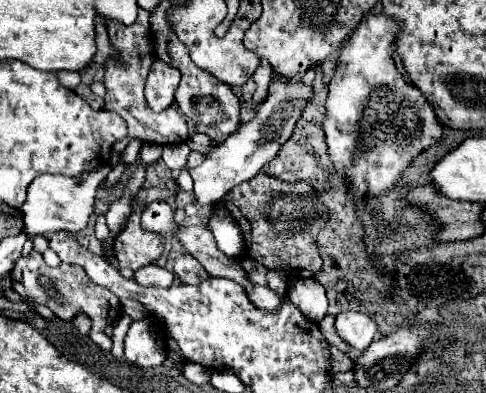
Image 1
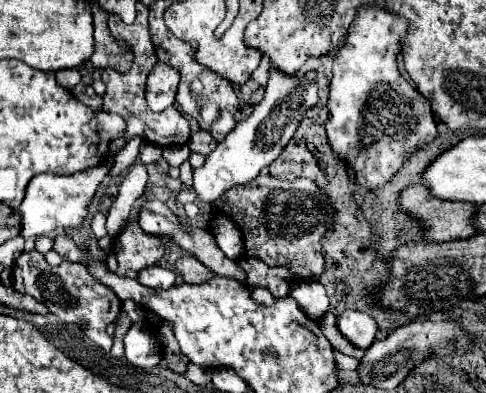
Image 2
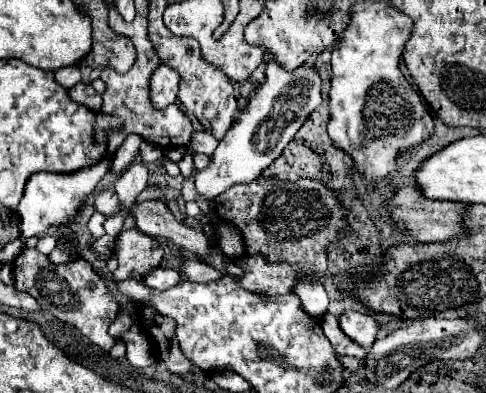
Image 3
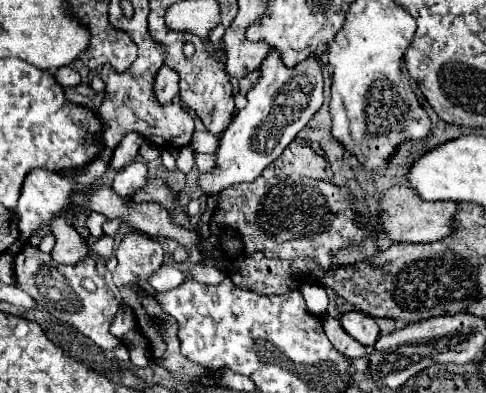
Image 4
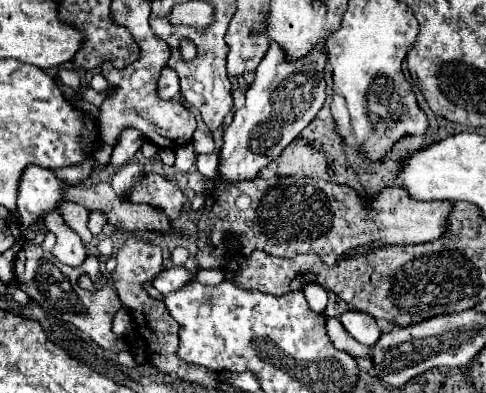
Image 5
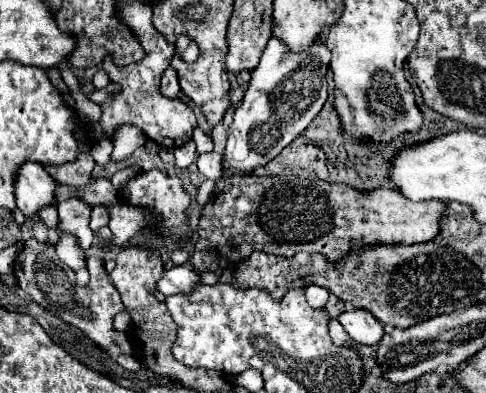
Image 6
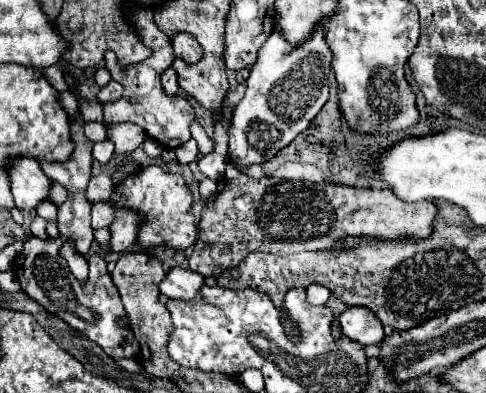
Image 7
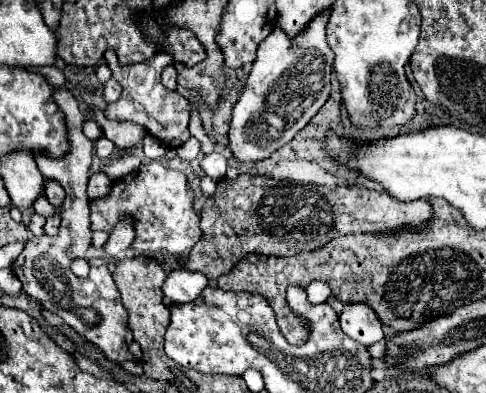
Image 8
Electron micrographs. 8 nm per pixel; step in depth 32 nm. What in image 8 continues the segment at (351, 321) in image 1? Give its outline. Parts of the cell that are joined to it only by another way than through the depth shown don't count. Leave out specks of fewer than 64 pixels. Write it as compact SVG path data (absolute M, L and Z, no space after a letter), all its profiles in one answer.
M348 304L338 320L342 332L364 346L370 346L384 338L380 318L368 304Z

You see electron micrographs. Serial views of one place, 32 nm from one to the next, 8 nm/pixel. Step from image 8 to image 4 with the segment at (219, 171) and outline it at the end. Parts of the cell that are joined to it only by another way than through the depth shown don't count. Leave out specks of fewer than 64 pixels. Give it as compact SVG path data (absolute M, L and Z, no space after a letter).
M196 154L194 158L196 158L196 168L198 168L200 172L208 172L208 170L212 170L214 160L216 160L214 154Z

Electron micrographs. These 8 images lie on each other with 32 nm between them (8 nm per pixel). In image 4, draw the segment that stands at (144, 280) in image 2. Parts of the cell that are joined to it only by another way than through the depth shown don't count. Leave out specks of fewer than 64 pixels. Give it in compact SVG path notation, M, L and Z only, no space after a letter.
M162 266L156 274L152 274L148 278L148 284L158 292L166 292L168 288L176 288L182 282L184 282L184 274L172 266Z

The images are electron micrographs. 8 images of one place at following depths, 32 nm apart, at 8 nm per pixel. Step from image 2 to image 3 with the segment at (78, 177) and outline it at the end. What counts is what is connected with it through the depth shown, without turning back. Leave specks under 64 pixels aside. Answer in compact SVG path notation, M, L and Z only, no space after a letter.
M100 160L98 164L74 174L36 172L34 176L30 176L30 180L26 182L26 190L20 200L20 206L18 206L22 238L28 240L32 236L40 236L42 232L56 230L60 226L70 226L72 222L76 222L82 212L82 206L92 196L94 188L98 186L98 182L104 178L108 170L110 170L110 160Z

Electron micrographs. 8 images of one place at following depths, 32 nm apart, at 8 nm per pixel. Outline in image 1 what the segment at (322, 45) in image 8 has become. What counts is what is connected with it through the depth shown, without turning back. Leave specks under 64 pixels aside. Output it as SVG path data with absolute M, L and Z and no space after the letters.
M274 78L270 84L268 98L256 110L256 118L248 124L240 124L240 128L228 136L224 144L214 146L200 166L189 169L194 178L194 198L198 204L214 204L222 196L226 196L234 186L254 178L280 150L280 146L292 136L292 130L302 114L302 108L312 100L312 88L302 82L288 82L282 78Z

